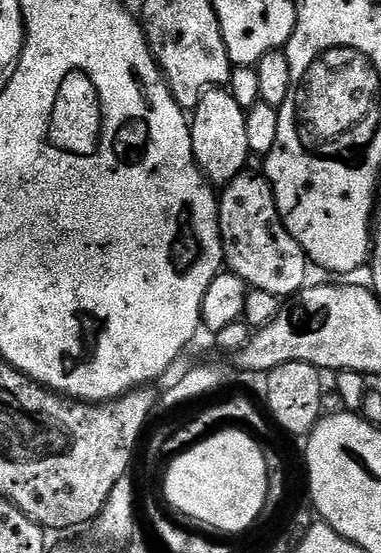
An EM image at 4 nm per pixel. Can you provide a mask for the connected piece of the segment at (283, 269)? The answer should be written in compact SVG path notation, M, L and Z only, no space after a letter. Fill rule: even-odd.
M242 172L236 178L224 183L222 194L217 198L217 231L220 234L220 254L228 273L239 276L246 287L274 294L278 300L288 299L306 285L305 266L307 259L299 244L293 241L277 216L277 207L273 204L271 191L264 177L252 178L248 172Z

